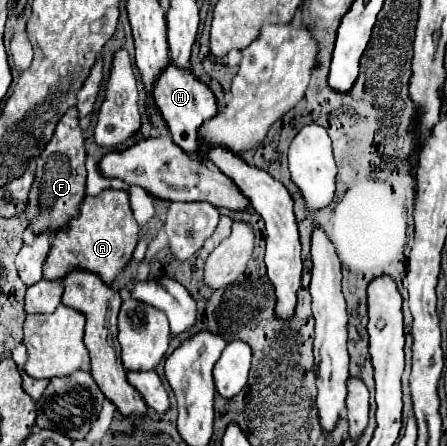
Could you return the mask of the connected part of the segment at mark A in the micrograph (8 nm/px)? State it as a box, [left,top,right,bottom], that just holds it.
[44,188,140,284]

